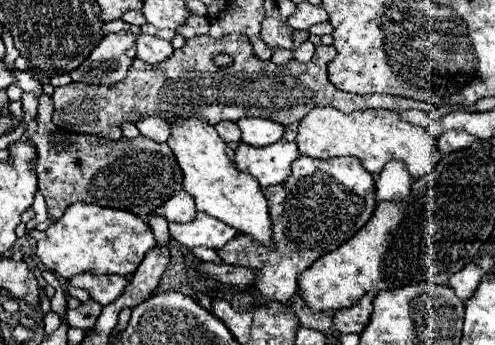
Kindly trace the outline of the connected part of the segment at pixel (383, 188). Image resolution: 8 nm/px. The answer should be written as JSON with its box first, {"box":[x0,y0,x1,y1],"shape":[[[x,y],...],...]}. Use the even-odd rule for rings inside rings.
{"box":[375,160,411,202],"shape":[[[391,160],[375,180],[377,200],[401,202],[409,196],[409,190],[411,180],[409,174],[405,172],[405,164],[401,164],[399,160]]]}

